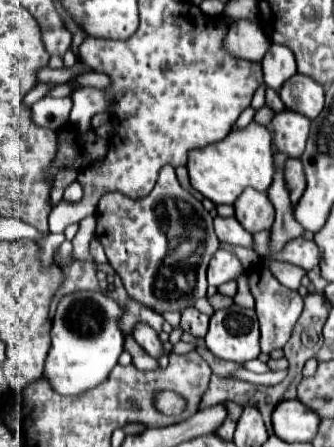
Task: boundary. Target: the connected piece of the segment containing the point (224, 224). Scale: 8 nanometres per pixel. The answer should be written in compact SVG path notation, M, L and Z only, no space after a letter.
M216 217L214 229L216 229L216 235L220 241L232 243L232 245L242 245L242 247L252 247L252 235L238 223L236 217L230 217L230 219Z

